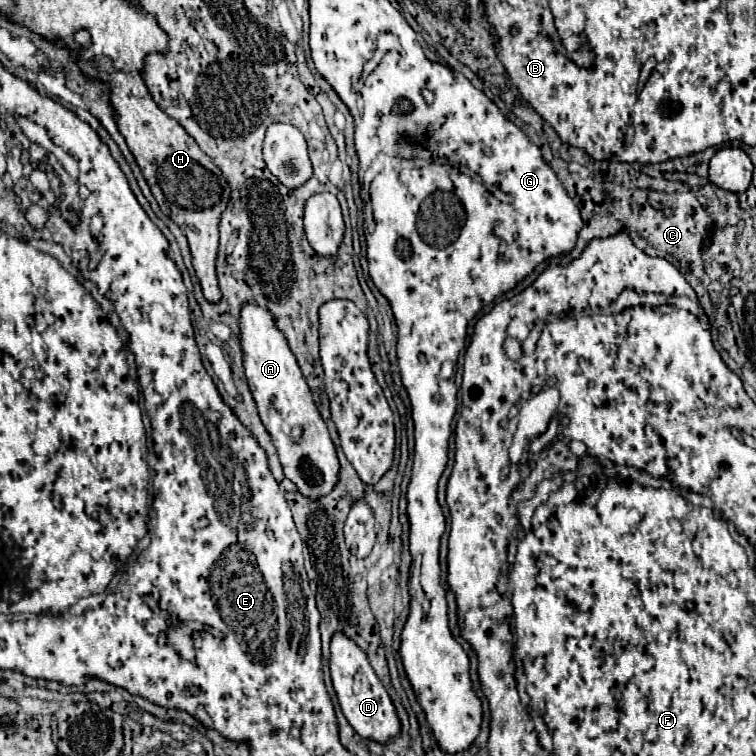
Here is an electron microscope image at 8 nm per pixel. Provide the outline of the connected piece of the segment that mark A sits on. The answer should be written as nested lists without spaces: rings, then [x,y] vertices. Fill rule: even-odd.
[[[247,303],[241,309],[239,339],[245,353],[245,375],[249,381],[249,389],[257,403],[261,421],[273,439],[287,479],[291,479],[297,485],[299,493],[307,495],[307,499],[321,499],[323,495],[329,495],[339,481],[339,459],[335,453],[335,445],[329,437],[325,421],[315,409],[311,391],[301,375],[297,359],[291,353],[283,333],[275,327],[271,313]],[[293,427],[303,429],[299,441],[291,441],[289,437]]]

